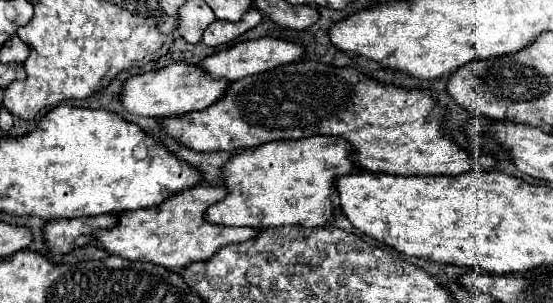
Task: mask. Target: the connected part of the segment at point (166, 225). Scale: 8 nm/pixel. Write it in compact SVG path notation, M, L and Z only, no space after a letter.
M197 185L179 193L171 199L165 199L159 207L149 207L143 211L125 211L119 215L119 225L95 235L97 245L105 247L111 255L119 255L131 261L151 261L159 263L171 271L181 271L197 261L207 261L219 249L243 243L259 235L253 227L225 227L215 225L205 219L205 213L211 205L227 197L225 187L205 187Z

